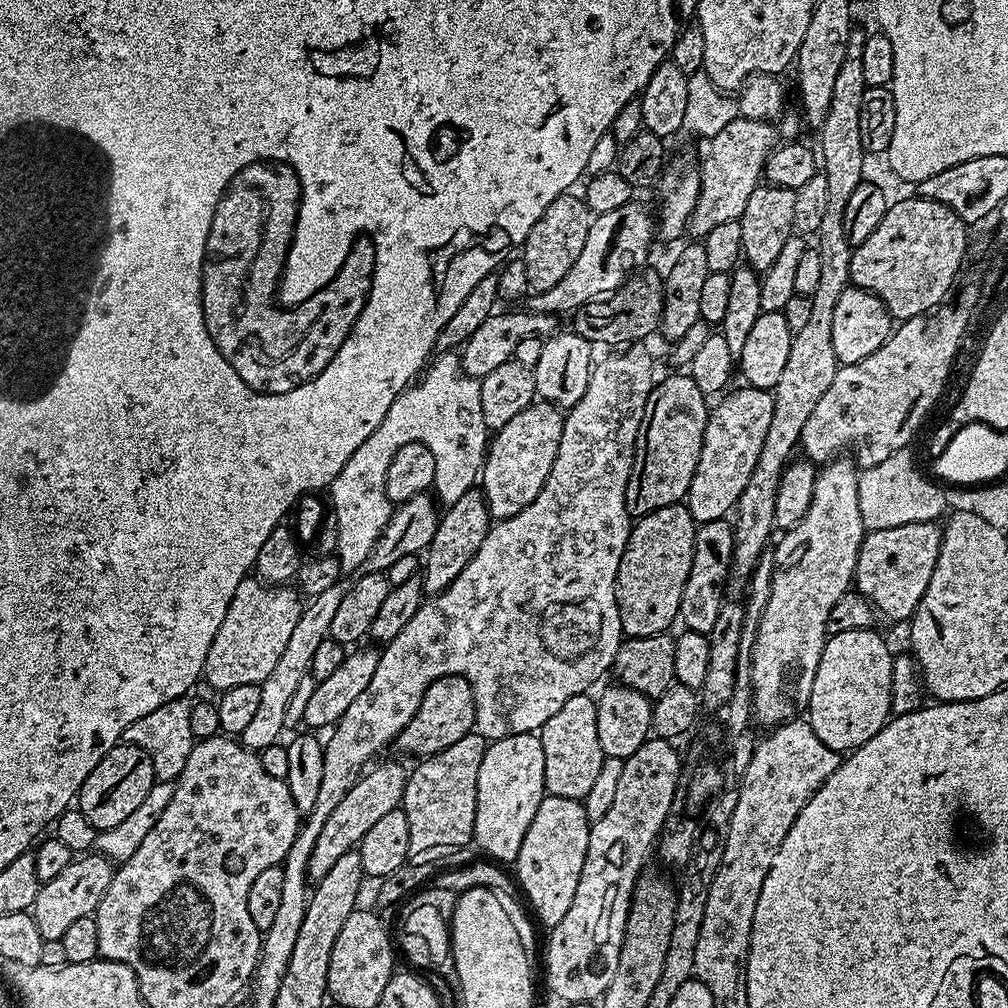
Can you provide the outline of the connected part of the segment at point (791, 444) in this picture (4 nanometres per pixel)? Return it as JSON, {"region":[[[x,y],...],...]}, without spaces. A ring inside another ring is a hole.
{"region":[[[854,30],[850,34],[846,60],[842,62],[834,81],[830,111],[826,113],[826,122],[822,122],[818,130],[818,156],[828,183],[830,201],[822,218],[822,226],[818,226],[814,236],[814,246],[822,258],[822,271],[818,290],[814,290],[811,297],[808,325],[792,334],[786,366],[772,392],[774,418],[770,420],[770,431],[766,434],[766,442],[762,444],[762,454],[758,454],[758,466],[754,466],[754,474],[750,474],[750,482],[746,482],[746,490],[742,490],[740,501],[734,509],[734,554],[728,571],[726,595],[718,610],[714,630],[707,633],[710,642],[710,662],[706,662],[706,682],[702,682],[698,690],[699,703],[705,713],[719,713],[734,691],[746,589],[749,578],[754,574],[754,566],[758,566],[761,554],[769,545],[768,539],[769,542],[773,539],[772,532],[774,533],[776,528],[774,498],[778,498],[778,482],[797,451],[802,426],[806,426],[806,418],[810,418],[814,406],[818,406],[822,394],[826,394],[830,382],[834,382],[834,374],[838,367],[834,354],[834,309],[838,306],[838,298],[842,298],[842,290],[850,287],[850,262],[854,247],[846,238],[846,205],[850,202],[854,190],[858,190],[858,186],[865,179],[866,153],[862,146],[861,115],[862,94],[869,86],[866,77],[862,75],[864,37],[865,33],[860,30]]]}

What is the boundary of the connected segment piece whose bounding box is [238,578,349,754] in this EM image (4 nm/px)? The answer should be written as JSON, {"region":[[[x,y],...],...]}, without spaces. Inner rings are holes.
{"region":[[[341,578],[322,594],[311,597],[301,607],[298,622],[286,641],[286,650],[282,650],[282,654],[278,657],[278,666],[274,666],[274,670],[270,670],[270,674],[266,674],[266,678],[259,685],[262,699],[258,702],[258,710],[254,713],[253,720],[246,726],[246,730],[238,733],[238,739],[244,747],[251,748],[253,752],[259,754],[266,746],[277,743],[283,737],[280,735],[286,731],[286,710],[290,706],[290,698],[294,698],[299,684],[309,679],[314,653],[323,640],[329,639],[330,621],[338,611],[342,598],[346,598],[348,586],[349,581]]]}

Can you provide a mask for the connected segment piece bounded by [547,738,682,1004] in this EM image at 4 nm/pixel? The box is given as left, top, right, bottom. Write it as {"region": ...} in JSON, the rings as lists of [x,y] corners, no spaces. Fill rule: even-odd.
{"region":[[[649,738],[645,740],[642,746],[638,746],[638,750],[634,750],[634,754],[624,757],[624,765],[622,766],[622,775],[618,778],[618,787],[614,793],[614,806],[610,806],[610,810],[606,810],[606,814],[602,814],[602,818],[591,821],[590,824],[590,842],[586,846],[586,862],[582,862],[582,878],[578,878],[578,890],[574,890],[574,902],[570,902],[570,910],[566,910],[566,915],[562,918],[562,922],[555,924],[548,935],[548,988],[560,1000],[565,1000],[568,1004],[584,1004],[587,1000],[592,1002],[599,1001],[603,996],[606,986],[610,986],[610,981],[614,978],[614,969],[618,966],[618,954],[622,954],[622,942],[624,941],[624,931],[626,930],[626,918],[628,917],[628,905],[632,902],[632,889],[636,887],[636,877],[645,871],[648,860],[648,851],[653,851],[654,841],[660,835],[660,829],[664,827],[664,819],[672,805],[674,798],[674,790],[676,784],[680,780],[682,771],[682,756],[672,749],[673,745],[664,739]]]}

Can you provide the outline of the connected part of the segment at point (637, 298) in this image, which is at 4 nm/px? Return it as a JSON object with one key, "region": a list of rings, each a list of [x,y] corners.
{"region":[[[651,266],[645,267],[639,276],[640,280],[630,278],[616,292],[609,292],[606,298],[591,300],[577,308],[570,316],[570,320],[572,320],[571,331],[577,332],[579,336],[586,338],[594,346],[600,346],[600,344],[624,344],[620,346],[628,346],[633,342],[644,342],[644,339],[651,332],[655,333],[660,326],[660,315],[664,305],[664,281],[661,273],[659,271],[656,273]]]}

